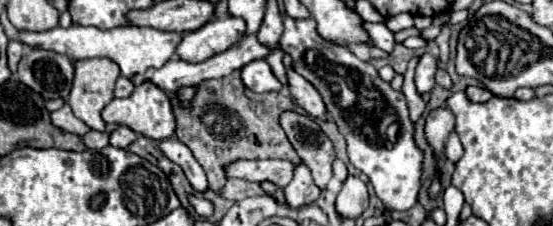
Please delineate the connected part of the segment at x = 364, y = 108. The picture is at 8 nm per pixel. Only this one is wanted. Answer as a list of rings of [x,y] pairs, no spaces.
[[[283,18],[283,52],[291,54],[293,70],[309,80],[321,94],[329,116],[347,140],[349,162],[369,176],[375,194],[391,210],[409,210],[419,192],[423,154],[413,142],[413,122],[409,120],[403,92],[395,92],[383,82],[369,62],[361,62],[349,48],[323,40],[315,30],[315,20]]]

